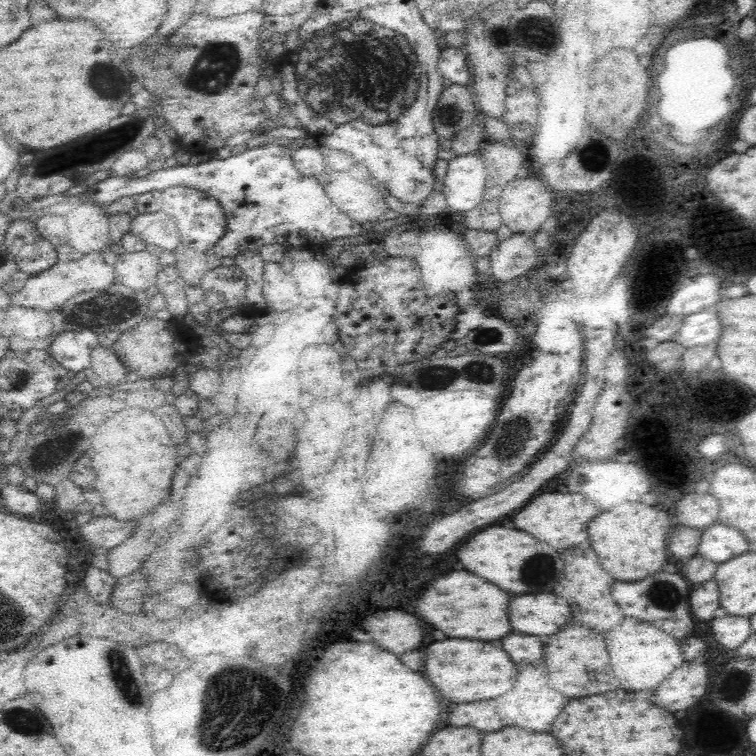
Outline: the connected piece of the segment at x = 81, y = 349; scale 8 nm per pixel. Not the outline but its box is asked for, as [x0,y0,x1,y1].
[48,331,102,378]

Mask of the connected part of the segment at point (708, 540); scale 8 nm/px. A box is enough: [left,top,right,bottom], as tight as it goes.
[698,524,749,565]

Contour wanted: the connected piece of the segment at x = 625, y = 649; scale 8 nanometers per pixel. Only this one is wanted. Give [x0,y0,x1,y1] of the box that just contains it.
[606,618,682,692]

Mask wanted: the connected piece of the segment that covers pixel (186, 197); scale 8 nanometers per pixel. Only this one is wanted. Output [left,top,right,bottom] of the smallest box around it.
[134,186,226,256]

